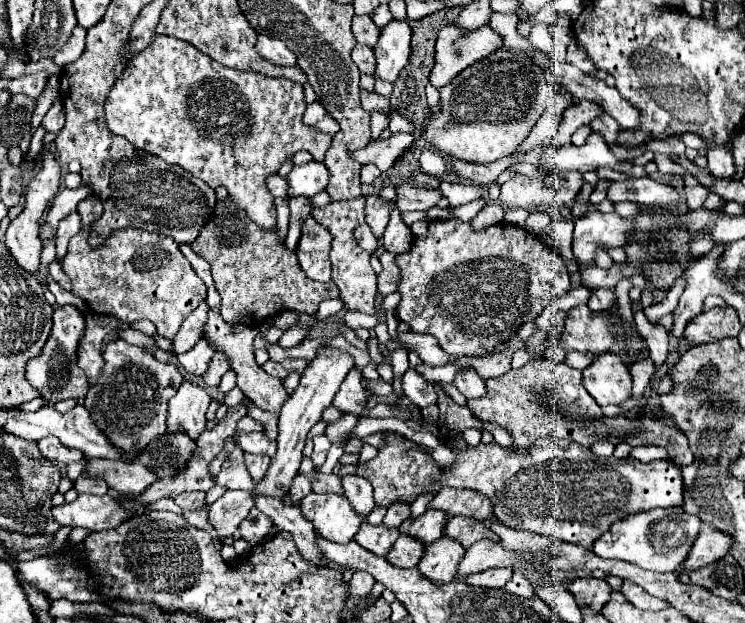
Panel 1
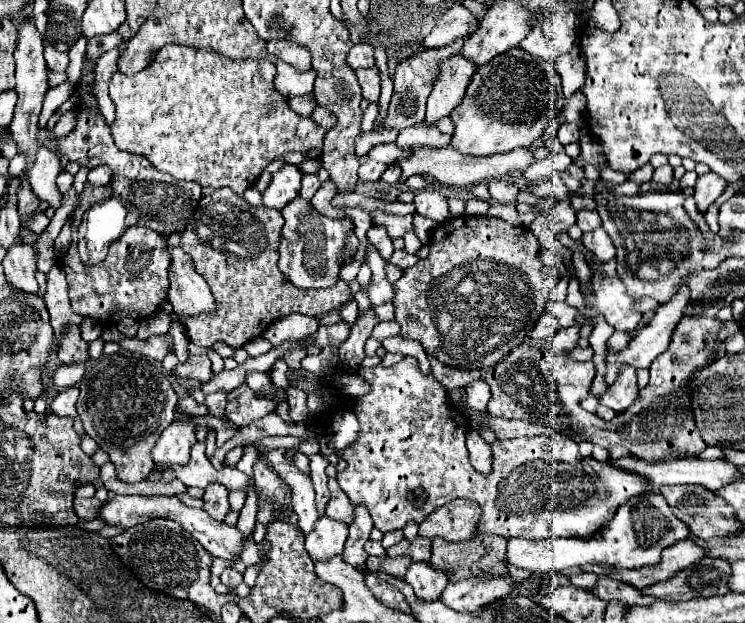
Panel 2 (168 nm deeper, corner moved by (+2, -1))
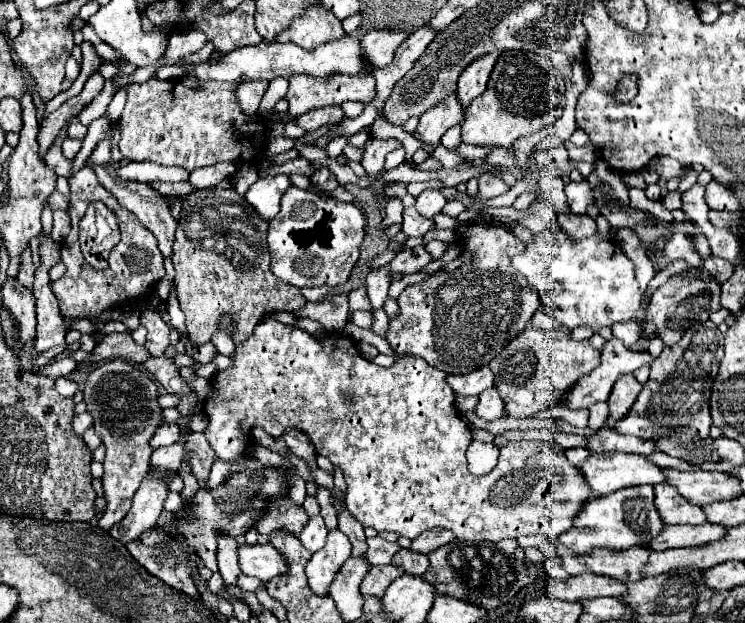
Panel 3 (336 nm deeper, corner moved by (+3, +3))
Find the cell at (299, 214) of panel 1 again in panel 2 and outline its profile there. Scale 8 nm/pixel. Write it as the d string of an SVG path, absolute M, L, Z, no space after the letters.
M305 174L303 188L301 188L301 198L309 202L309 200L315 196L315 192L317 192L317 188L319 188L319 186L321 186L321 182L319 182L319 178L317 178L317 176L313 176L313 174Z

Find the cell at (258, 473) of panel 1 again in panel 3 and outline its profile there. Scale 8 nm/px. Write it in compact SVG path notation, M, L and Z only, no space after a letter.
M280 498L280 500L272 500L270 508L266 510L264 518L258 522L256 530L260 534L270 536L274 530L282 530L288 534L294 534L296 538L300 536L302 528L308 522L308 514L304 508L296 508L292 498Z

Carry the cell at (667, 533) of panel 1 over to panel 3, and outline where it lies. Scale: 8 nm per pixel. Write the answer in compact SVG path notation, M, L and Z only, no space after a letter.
M650 484L622 488L606 496L588 498L582 510L574 516L574 524L568 532L560 534L560 542L572 548L572 552L590 552L592 548L624 550L630 546L648 544L662 528L662 520L654 506L654 488Z

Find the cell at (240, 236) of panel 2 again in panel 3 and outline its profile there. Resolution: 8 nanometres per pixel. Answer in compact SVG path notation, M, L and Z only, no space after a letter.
M202 190L182 200L182 212L172 246L174 252L172 262L176 268L174 284L178 290L180 308L186 316L186 328L194 344L210 342L210 338L218 332L218 320L224 312L230 312L234 316L236 320L234 342L240 342L252 334L254 326L262 320L262 316L278 310L294 312L306 304L306 298L300 294L298 288L280 282L280 278L276 278L270 272L266 234L268 234L268 222L260 220L260 216L252 212L252 206L244 200L244 196L238 196L234 190Z

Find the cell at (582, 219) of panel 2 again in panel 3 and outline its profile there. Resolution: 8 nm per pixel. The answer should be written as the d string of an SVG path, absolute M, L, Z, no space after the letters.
M588 180L568 182L568 184L564 186L564 192L566 192L566 196L568 196L568 206L572 208L572 212L574 212L574 214L586 214L588 204L594 200Z

